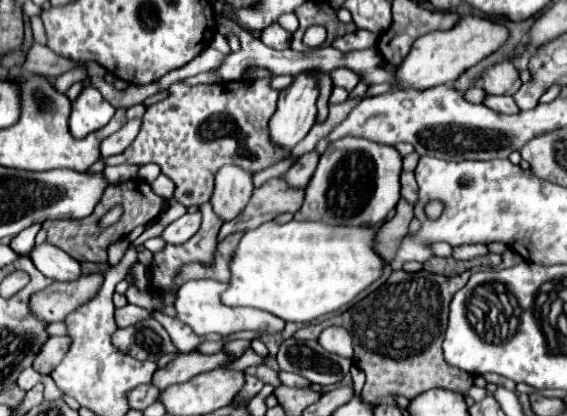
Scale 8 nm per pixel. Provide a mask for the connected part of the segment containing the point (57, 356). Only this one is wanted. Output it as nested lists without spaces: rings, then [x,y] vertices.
[[[52,336],[46,340],[46,344],[40,348],[40,352],[34,358],[34,368],[40,374],[48,374],[50,368],[54,368],[58,364],[58,360],[62,360],[62,356],[66,354],[68,348],[68,340],[66,336]]]

